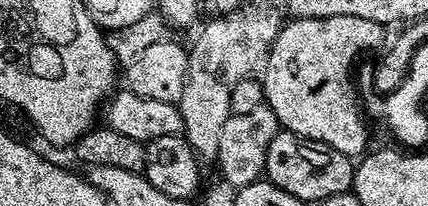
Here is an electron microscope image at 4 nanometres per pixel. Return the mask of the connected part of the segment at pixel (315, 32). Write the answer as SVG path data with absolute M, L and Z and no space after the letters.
M363 16L293 18L286 21L263 59L264 105L275 112L284 129L300 138L322 142L335 148L335 152L350 156L364 155L369 134L365 131L367 122L355 85L355 63L364 50L373 50L381 41L384 43L385 34L386 27L375 20L363 20Z

